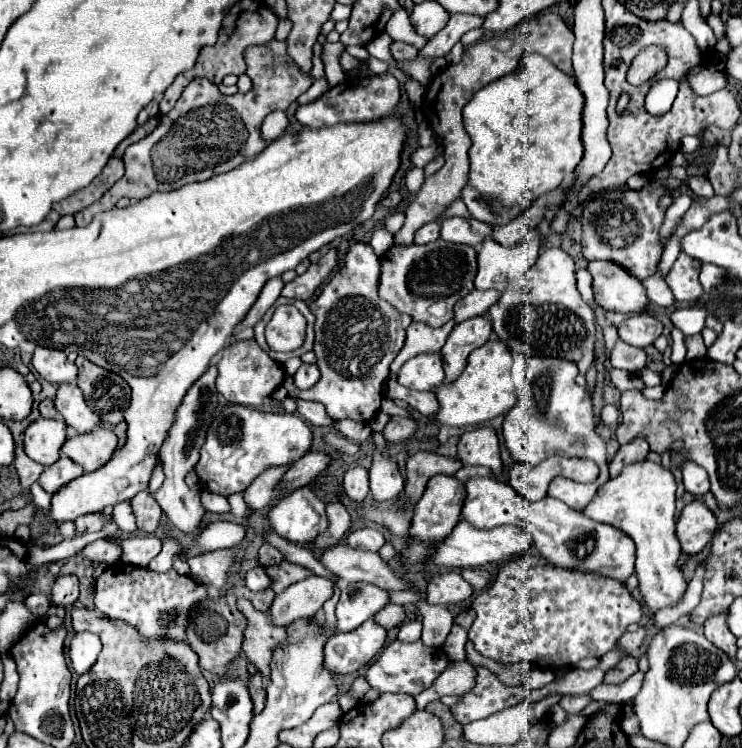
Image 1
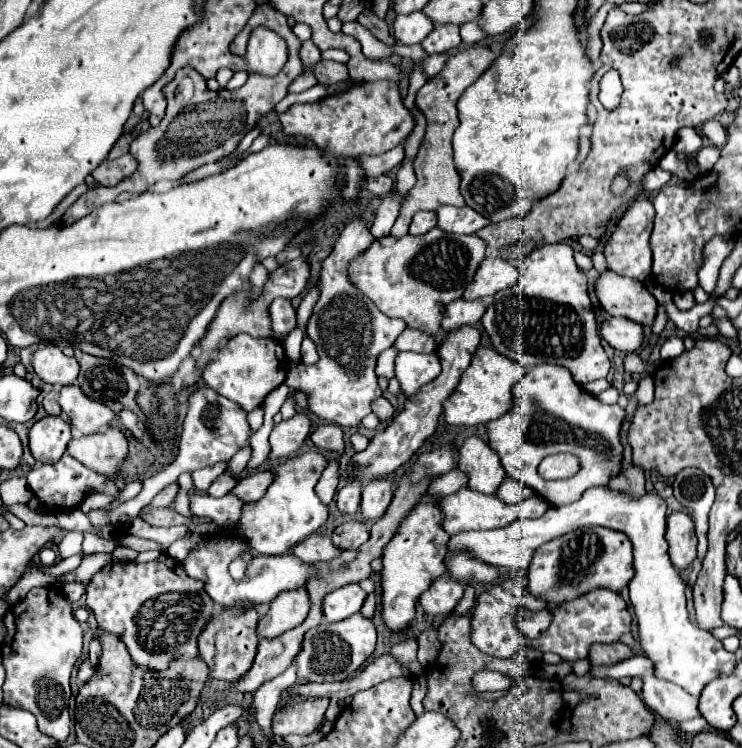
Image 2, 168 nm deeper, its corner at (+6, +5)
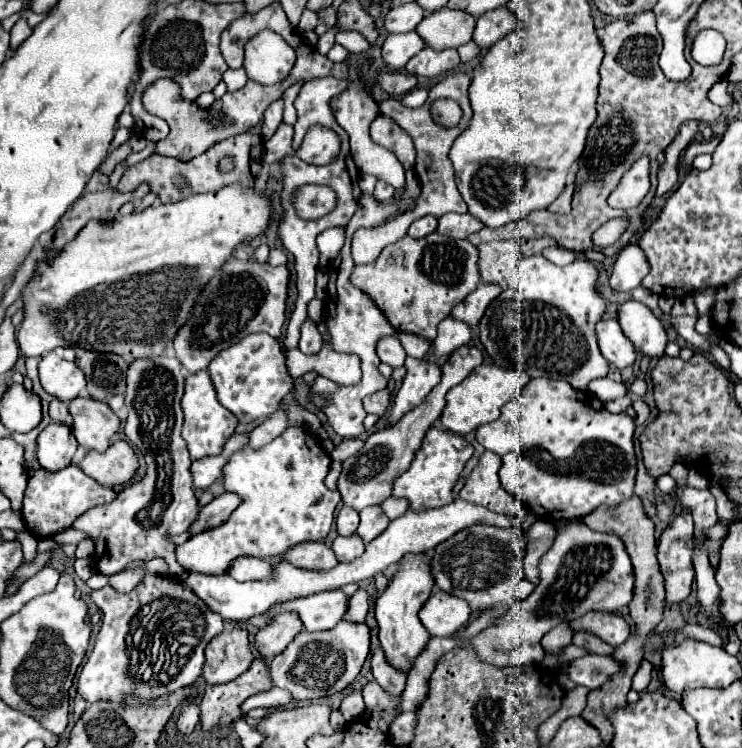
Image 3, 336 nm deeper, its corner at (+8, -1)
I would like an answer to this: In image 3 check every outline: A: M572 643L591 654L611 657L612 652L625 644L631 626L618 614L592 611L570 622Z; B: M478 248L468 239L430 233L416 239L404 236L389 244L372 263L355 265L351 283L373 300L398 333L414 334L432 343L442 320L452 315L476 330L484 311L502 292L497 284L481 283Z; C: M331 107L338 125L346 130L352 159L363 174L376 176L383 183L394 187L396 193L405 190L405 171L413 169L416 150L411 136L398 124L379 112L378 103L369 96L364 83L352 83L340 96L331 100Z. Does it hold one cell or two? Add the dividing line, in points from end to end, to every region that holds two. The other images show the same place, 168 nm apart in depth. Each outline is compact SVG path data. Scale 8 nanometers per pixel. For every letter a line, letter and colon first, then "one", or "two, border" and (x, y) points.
A: two, border (573, 631), (591, 631), (615, 648)
B: two, border (480, 282), (451, 310), (451, 314)
C: two, border (380, 113), (367, 128), (368, 134), (376, 143), (389, 150), (405, 170)

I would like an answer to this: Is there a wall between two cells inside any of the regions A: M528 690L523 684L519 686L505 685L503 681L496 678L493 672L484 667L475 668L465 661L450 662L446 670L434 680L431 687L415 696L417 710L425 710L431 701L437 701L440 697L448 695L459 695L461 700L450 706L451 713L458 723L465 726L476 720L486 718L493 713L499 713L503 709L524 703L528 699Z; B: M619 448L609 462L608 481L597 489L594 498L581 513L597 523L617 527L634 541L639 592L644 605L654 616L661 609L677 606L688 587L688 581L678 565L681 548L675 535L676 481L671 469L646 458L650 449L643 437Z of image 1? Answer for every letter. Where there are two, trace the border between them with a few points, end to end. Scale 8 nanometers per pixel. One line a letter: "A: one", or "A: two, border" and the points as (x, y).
A: two, border (476, 668), (474, 686), (461, 696)
B: two, border (646, 459), (629, 464), (615, 477), (609, 478)

